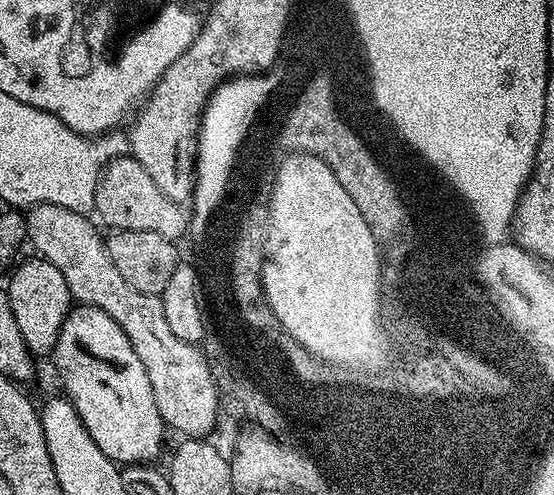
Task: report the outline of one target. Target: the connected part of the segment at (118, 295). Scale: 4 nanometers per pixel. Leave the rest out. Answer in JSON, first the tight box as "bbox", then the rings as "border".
{"bbox":[25,204,220,438],"border":[[[35,204],[32,208],[28,209],[25,216],[25,235],[28,243],[33,243],[33,248],[40,259],[46,260],[51,266],[55,266],[59,270],[59,274],[63,274],[63,278],[67,278],[67,286],[69,292],[73,296],[74,301],[78,305],[86,304],[92,308],[103,310],[107,314],[111,314],[111,318],[115,318],[115,322],[119,322],[119,326],[127,334],[127,338],[131,342],[131,346],[135,350],[135,354],[139,354],[139,362],[143,362],[143,366],[147,370],[147,378],[151,378],[151,394],[155,394],[155,406],[159,406],[159,414],[163,418],[163,422],[170,429],[173,428],[177,432],[182,432],[180,435],[185,438],[205,438],[208,437],[217,425],[217,408],[220,406],[220,398],[217,397],[216,384],[212,378],[212,372],[209,369],[208,362],[205,358],[205,353],[196,344],[188,344],[183,342],[183,338],[177,337],[171,330],[171,325],[167,322],[167,314],[163,314],[163,302],[160,296],[148,296],[139,290],[135,290],[131,286],[127,286],[127,282],[123,278],[123,274],[119,274],[119,270],[115,270],[115,262],[111,262],[109,257],[109,250],[106,241],[101,240],[101,236],[97,233],[98,225],[83,212],[76,212],[75,210],[67,210],[63,206],[55,206],[54,204]]]}

